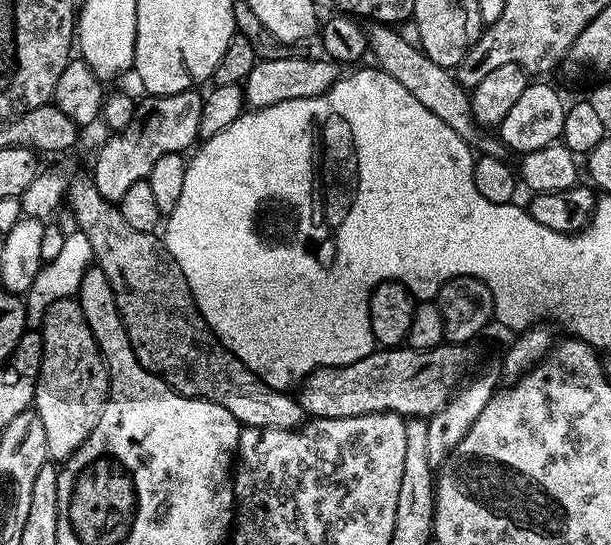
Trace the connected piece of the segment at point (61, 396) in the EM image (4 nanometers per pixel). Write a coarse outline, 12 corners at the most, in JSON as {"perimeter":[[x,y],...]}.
{"perimeter":[[74,298],[43,312],[33,409],[66,461],[101,421],[107,365]]}

